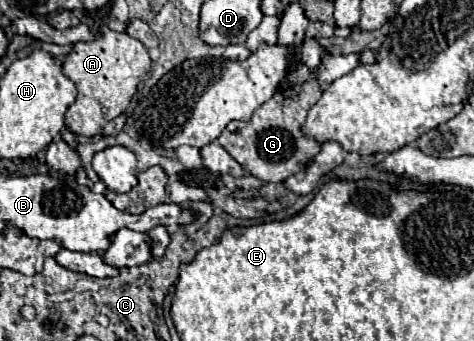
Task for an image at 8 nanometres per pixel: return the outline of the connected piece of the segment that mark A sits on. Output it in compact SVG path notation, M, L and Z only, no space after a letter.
M102 28L102 36L92 42L74 44L72 52L62 64L62 74L68 76L78 94L74 104L64 114L64 124L78 136L98 136L106 122L120 116L134 96L140 80L150 70L150 56L142 42L130 38L126 32L114 32Z

